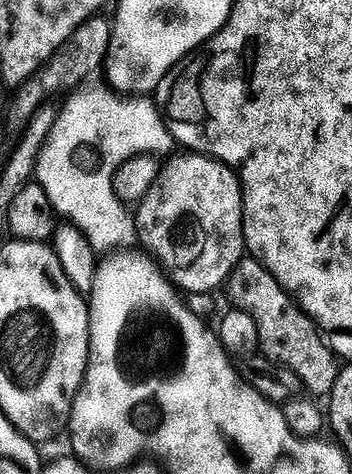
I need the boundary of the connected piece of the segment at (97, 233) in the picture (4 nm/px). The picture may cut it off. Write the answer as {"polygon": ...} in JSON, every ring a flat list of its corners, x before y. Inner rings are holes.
{"polygon":[[111,86,92,87,77,90,67,96,61,106,56,123,49,133,48,142,37,157,35,182,46,189,53,208,61,216,66,215,80,232,88,238,90,245,98,253,112,253,123,243,137,238,138,232,129,208,120,202,114,193,114,177,123,163,129,159,141,156,167,156,173,150,174,140,168,131,168,124,159,106,155,107,148,97,129,97,119,91,113,91]]}

